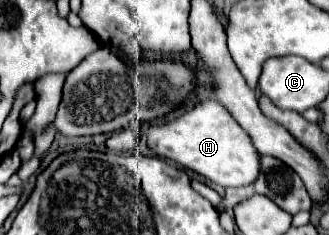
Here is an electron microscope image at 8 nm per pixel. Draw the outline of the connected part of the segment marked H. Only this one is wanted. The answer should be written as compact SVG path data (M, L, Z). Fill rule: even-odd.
M201 99L195 107L185 111L173 121L161 125L141 127L141 143L145 143L157 157L169 159L197 175L221 185L221 187L241 187L255 181L259 173L259 153L253 151L249 135L229 117L215 99Z

